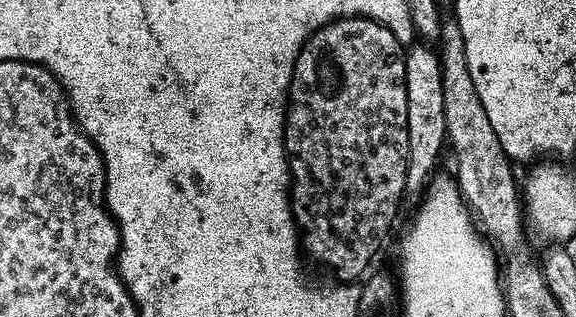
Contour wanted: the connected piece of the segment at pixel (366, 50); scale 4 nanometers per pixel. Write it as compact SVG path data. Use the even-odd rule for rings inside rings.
M341 17L320 27L306 40L294 61L294 77L290 80L286 106L286 130L282 133L282 142L286 145L286 161L290 165L290 210L294 213L295 222L300 230L301 248L305 252L306 249L310 252L310 257L316 264L327 265L328 268L334 269L335 275L338 276L335 278L339 282L350 283L361 278L371 268L370 260L377 255L382 240L389 235L390 228L398 217L402 197L404 198L406 193L406 164L408 163L406 49L388 26L366 17Z

